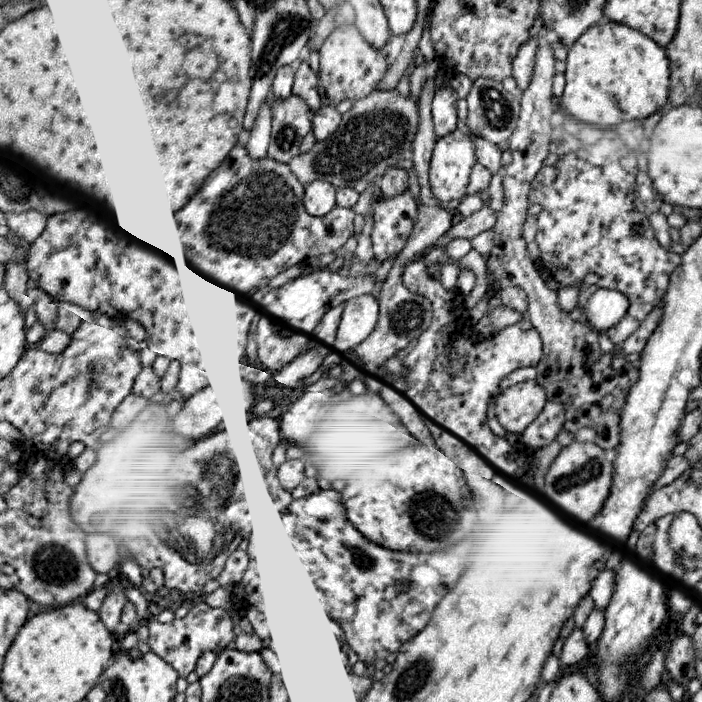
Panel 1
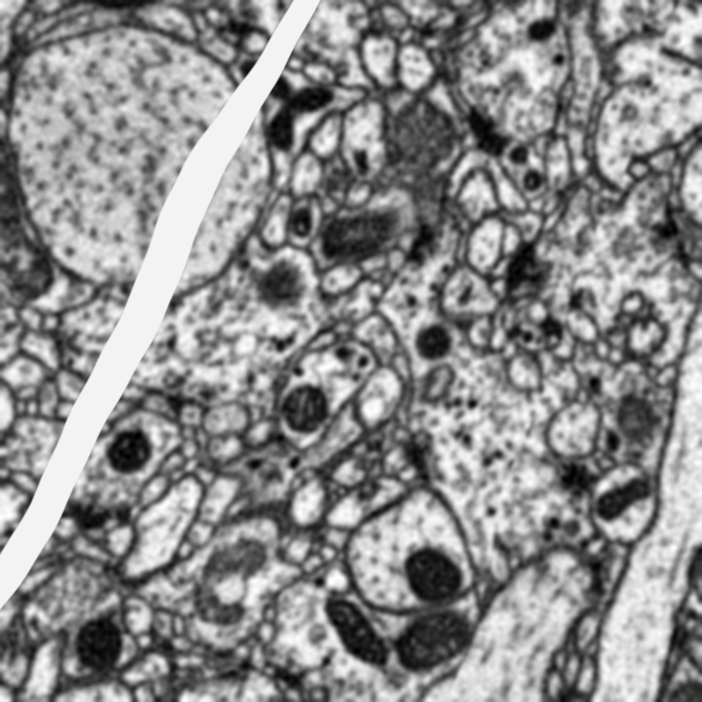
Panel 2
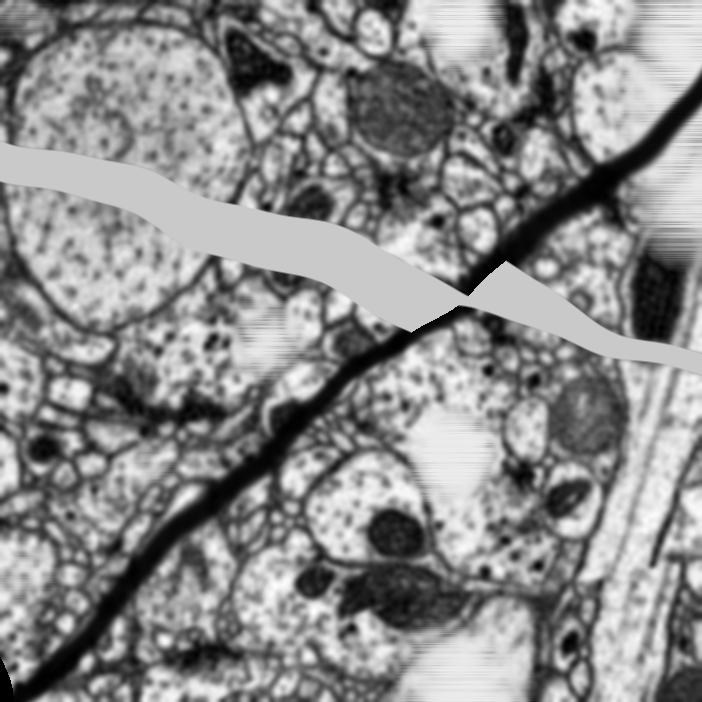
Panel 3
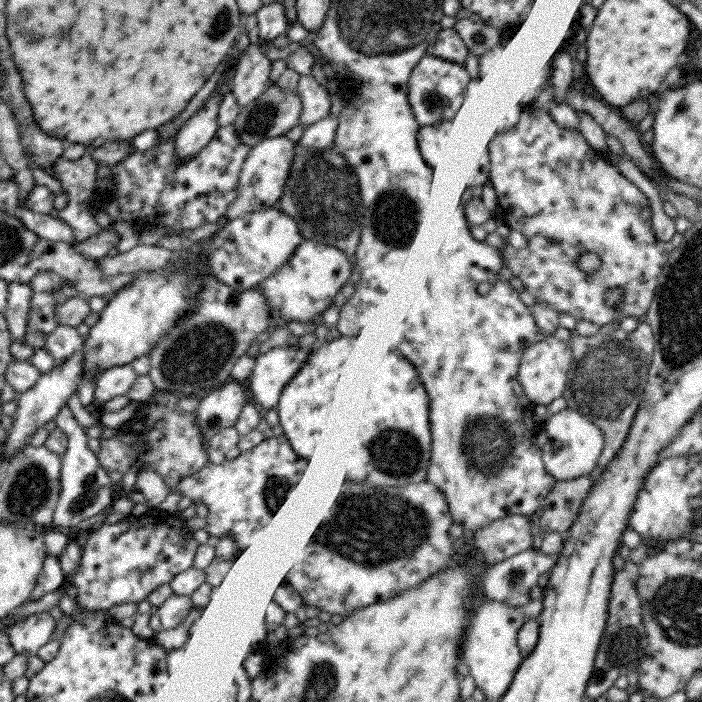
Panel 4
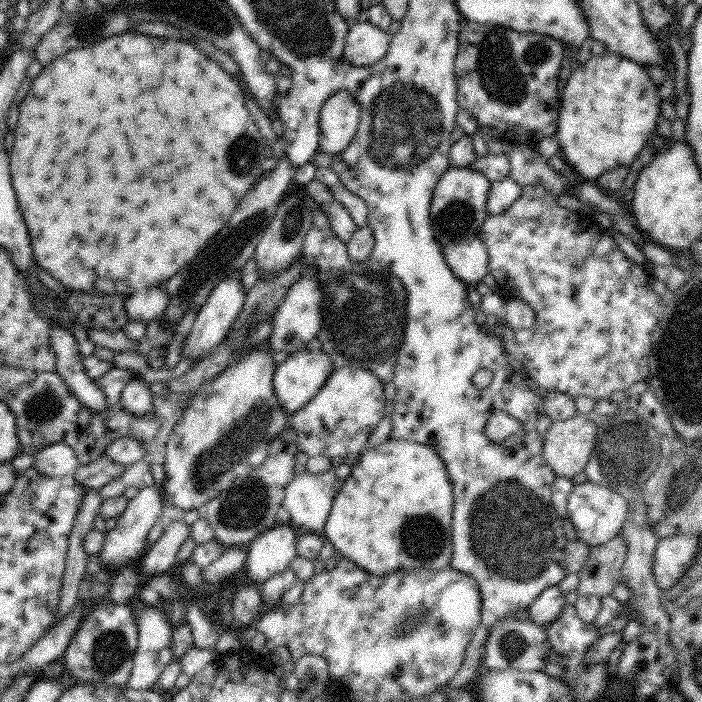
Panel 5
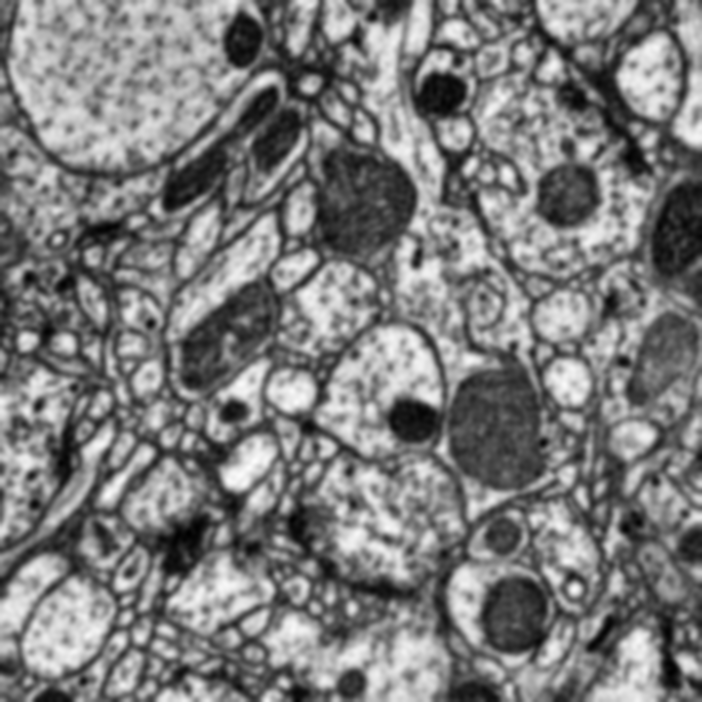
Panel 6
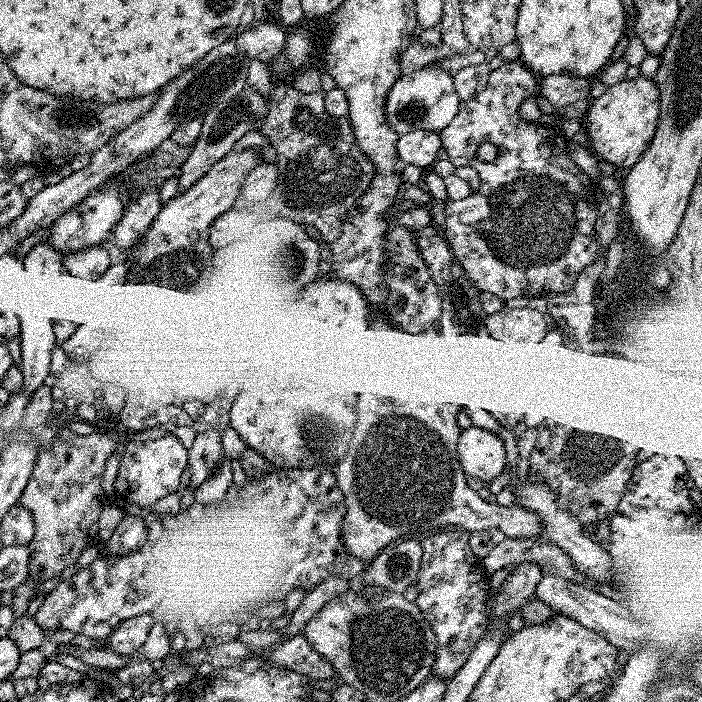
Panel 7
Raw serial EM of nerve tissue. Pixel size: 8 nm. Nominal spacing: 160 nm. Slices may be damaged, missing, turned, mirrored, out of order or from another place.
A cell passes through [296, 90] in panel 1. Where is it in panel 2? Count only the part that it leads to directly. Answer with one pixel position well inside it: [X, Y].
[337, 178]

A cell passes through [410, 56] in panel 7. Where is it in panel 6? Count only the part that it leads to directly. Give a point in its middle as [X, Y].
[457, 33]

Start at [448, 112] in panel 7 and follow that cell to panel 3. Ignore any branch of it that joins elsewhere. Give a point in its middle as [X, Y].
[467, 183]

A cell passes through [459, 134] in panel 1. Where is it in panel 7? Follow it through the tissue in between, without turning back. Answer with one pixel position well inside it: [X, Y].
[417, 149]

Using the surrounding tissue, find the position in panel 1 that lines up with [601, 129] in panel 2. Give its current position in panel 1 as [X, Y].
[569, 65]

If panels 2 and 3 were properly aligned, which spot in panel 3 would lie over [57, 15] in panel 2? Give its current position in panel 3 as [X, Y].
[62, 21]

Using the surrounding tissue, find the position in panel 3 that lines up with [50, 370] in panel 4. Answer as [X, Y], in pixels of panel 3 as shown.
[114, 569]

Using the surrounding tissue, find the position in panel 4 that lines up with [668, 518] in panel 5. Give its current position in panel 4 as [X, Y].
[640, 452]

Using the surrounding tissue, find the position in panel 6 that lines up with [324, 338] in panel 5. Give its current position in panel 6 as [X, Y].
[322, 230]

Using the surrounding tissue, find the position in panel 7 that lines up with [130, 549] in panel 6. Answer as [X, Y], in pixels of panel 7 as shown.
[30, 526]

